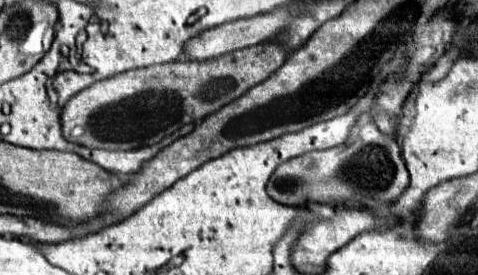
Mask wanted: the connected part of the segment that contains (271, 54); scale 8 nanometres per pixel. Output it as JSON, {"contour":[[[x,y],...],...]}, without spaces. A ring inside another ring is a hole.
{"contour":[[[265,42],[205,62],[175,60],[149,68],[135,68],[113,78],[99,80],[69,98],[67,106],[63,106],[63,136],[69,142],[87,148],[135,150],[153,146],[177,132],[181,126],[203,120],[205,116],[217,112],[221,106],[245,94],[255,84],[261,84],[285,62],[285,58],[287,50],[283,50],[277,42]],[[77,126],[87,128],[85,140],[71,138],[71,130]],[[93,140],[97,140],[97,144],[93,144]]]}

